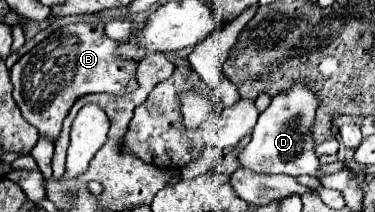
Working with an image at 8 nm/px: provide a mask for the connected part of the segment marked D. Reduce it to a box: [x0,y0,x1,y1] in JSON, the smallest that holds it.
[238,86,318,176]

